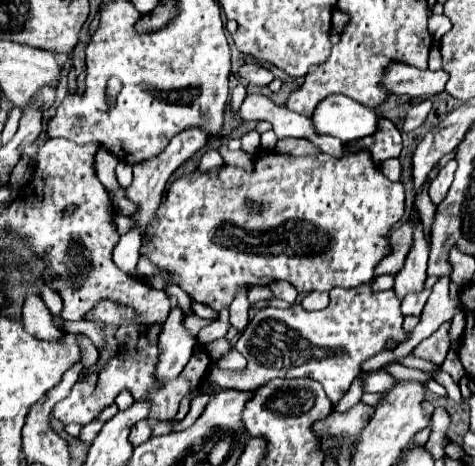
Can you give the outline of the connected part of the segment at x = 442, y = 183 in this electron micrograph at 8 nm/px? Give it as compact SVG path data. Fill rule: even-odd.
M452 159L452 161L450 161L450 163L446 163L446 167L438 173L438 177L430 183L428 193L430 193L430 199L434 201L434 205L438 205L438 203L444 199L444 195L448 193L450 185L452 185L454 171L456 171L456 161Z

